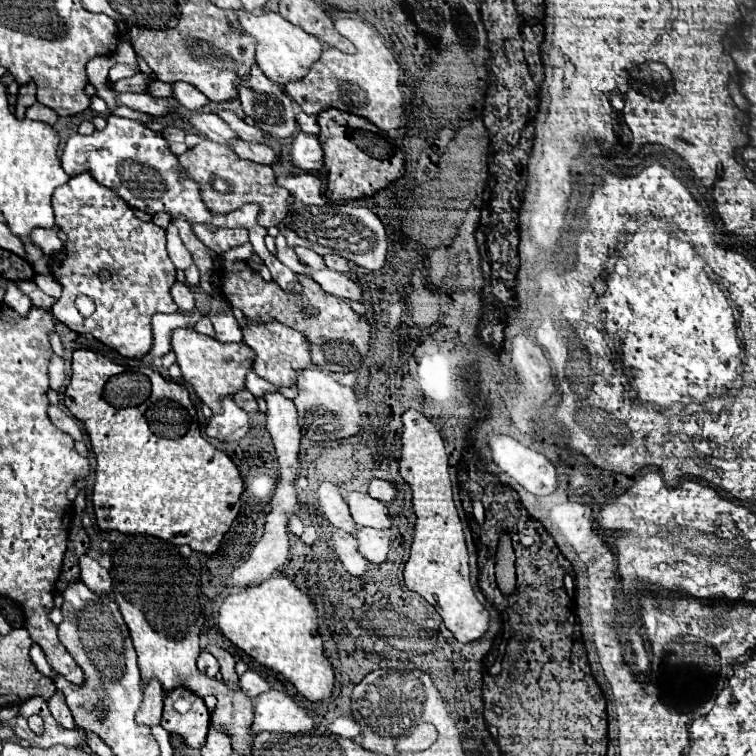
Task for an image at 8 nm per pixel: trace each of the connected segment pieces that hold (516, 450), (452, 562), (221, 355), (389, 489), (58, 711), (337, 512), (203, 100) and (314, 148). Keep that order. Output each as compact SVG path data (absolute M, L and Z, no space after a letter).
M511 436L489 438L495 464L517 480L527 492L535 496L549 496L557 490L557 472L555 466L539 452L523 446Z
M417 410L403 414L403 452L399 472L413 490L413 510L417 516L411 556L405 564L405 584L409 590L421 594L443 618L445 626L461 644L477 642L489 630L489 612L477 600L469 580L469 554L465 534L449 480L449 464L443 438L437 428Z
M181 328L173 332L173 352L177 354L177 364L181 366L183 380L195 388L199 398L213 410L213 414L219 414L221 400L229 398L241 390L245 390L245 376L253 368L255 352L245 344L223 344L215 338L209 338L205 334L199 334L197 330Z
M373 480L369 484L369 496L381 500L381 502L391 502L397 498L397 490L393 484L385 482L385 480Z
M55 692L55 694L51 696L51 700L47 700L47 704L49 704L49 710L51 710L53 718L55 718L63 728L67 728L67 730L77 728L71 710L67 708L67 702L65 702L65 696L63 696L63 694Z
M323 482L317 488L317 498L319 498L319 506L321 506L325 518L333 526L337 526L337 528L341 528L353 536L357 534L359 526L353 522L353 518L349 514L349 506L345 504L345 498L343 498L339 486L335 486L331 482Z
M185 82L173 84L173 96L189 110L201 110L205 104L209 104L209 98L201 90Z
M297 132L291 144L291 160L303 170L321 170L323 168L323 148L317 136Z

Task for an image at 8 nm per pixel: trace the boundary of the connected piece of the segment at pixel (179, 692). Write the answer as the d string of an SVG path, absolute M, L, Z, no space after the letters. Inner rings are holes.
M177 686L165 692L163 704L161 726L171 734L183 736L187 746L201 748L205 744L209 728L209 710L203 698L185 686Z

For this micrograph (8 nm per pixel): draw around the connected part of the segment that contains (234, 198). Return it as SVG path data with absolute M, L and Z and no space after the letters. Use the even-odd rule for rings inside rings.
M203 140L195 148L189 148L185 154L179 156L179 162L181 162L185 174L191 176L193 180L197 180L197 184L201 186L203 202L207 204L207 208L213 214L227 214L231 210L237 210L243 204L255 202L255 204L261 204L261 224L265 228L277 226L285 218L289 192L285 188L277 186L275 172L271 166L261 166L261 164L257 166L251 160L243 160L229 146L213 144L211 140ZM257 174L259 174L259 178L257 178ZM219 178L227 180L231 184L229 192L217 192L213 188L213 182Z

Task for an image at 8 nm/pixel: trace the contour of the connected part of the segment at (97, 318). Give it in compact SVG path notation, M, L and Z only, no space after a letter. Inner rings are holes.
M87 172L73 176L67 184L59 186L53 194L53 208L59 228L67 234L67 242L59 252L49 260L51 274L63 286L61 298L51 308L53 316L69 326L77 334L91 334L99 342L117 350L125 358L141 358L153 346L151 316L155 312L177 312L177 304L171 298L171 286L175 284L175 266L165 250L165 230L153 222L141 222L133 210L109 188L97 184ZM107 270L109 280L101 280L99 272ZM79 294L89 296L95 302L95 312L89 318L83 318L75 306Z

